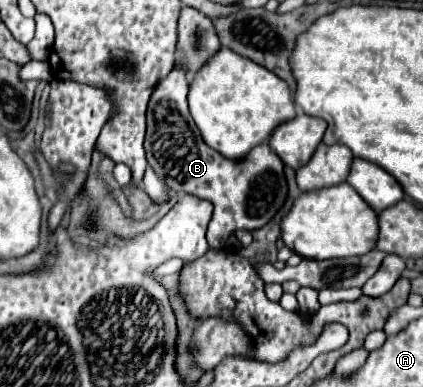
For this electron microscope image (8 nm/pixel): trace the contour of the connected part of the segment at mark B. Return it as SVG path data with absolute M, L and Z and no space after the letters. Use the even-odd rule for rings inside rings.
M176 63L174 69L166 75L166 79L158 81L158 85L152 91L150 103L148 103L148 111L146 111L148 129L146 129L146 141L144 141L146 159L148 159L148 165L154 169L154 173L170 189L174 189L176 193L184 191L184 193L190 193L194 197L208 199L214 205L214 221L208 225L208 243L210 243L210 247L218 249L228 241L228 237L234 231L238 231L238 223L248 223L248 231L252 231L252 229L264 227L276 215L276 211L282 207L282 203L286 199L286 181L284 181L284 171L282 171L284 165L278 159L278 155L272 153L268 143L256 145L240 161L226 159L218 151L210 149L202 141L202 135L200 135L200 131L198 131L190 111L188 111L186 95L188 95L188 69L184 63Z

